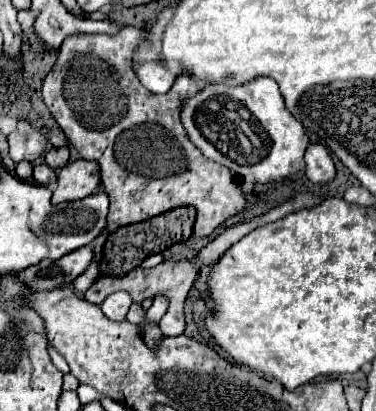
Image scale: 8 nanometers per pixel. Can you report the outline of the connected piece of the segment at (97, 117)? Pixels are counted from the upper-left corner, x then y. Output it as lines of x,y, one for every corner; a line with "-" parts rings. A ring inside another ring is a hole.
125,26
119,34
71,34
63,40
59,48
59,58
55,66
43,80
43,100
57,120
59,128
69,138
71,146
79,152
83,160
91,160
99,164
101,184
105,194
109,196
109,214
107,226
119,228
135,222
143,222
147,218
169,212
177,206
191,206
197,210
193,234
197,238
209,236
219,224
223,224
229,216
237,214
245,208
245,198
241,188
233,182
233,176
227,168
203,158
199,150
187,138
181,122
179,122
179,106
183,98
189,98
199,90
199,82
191,74
179,74
167,94
151,94
145,90
135,78
133,70
133,54
147,38
149,32
135,26

